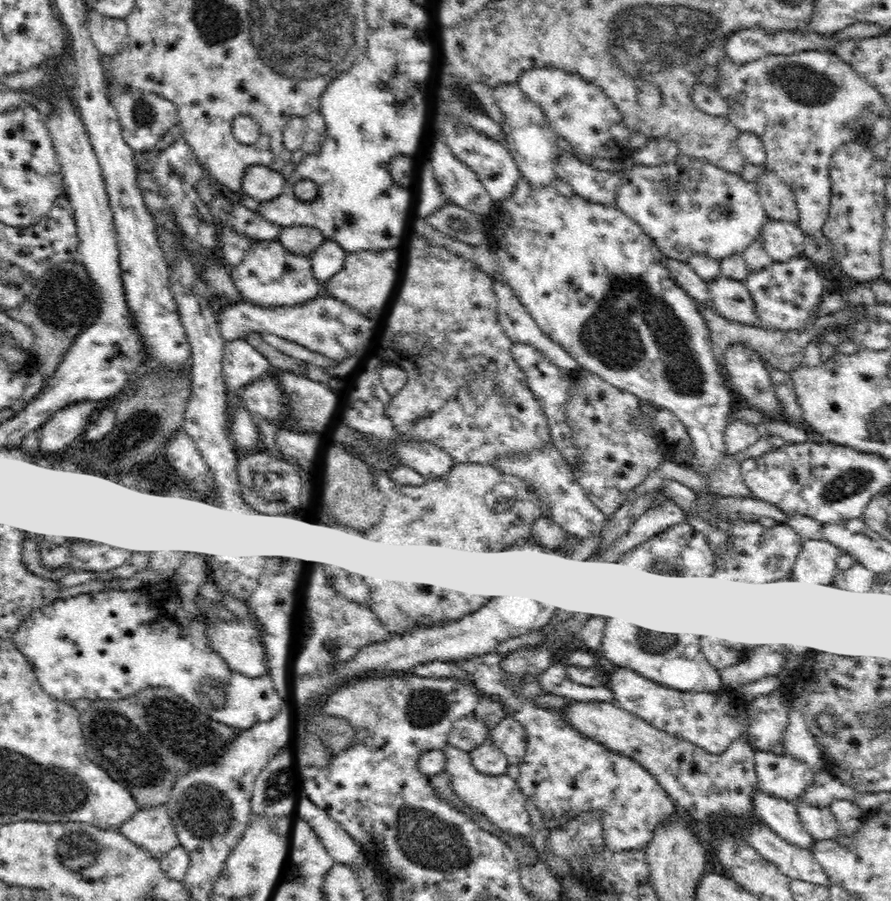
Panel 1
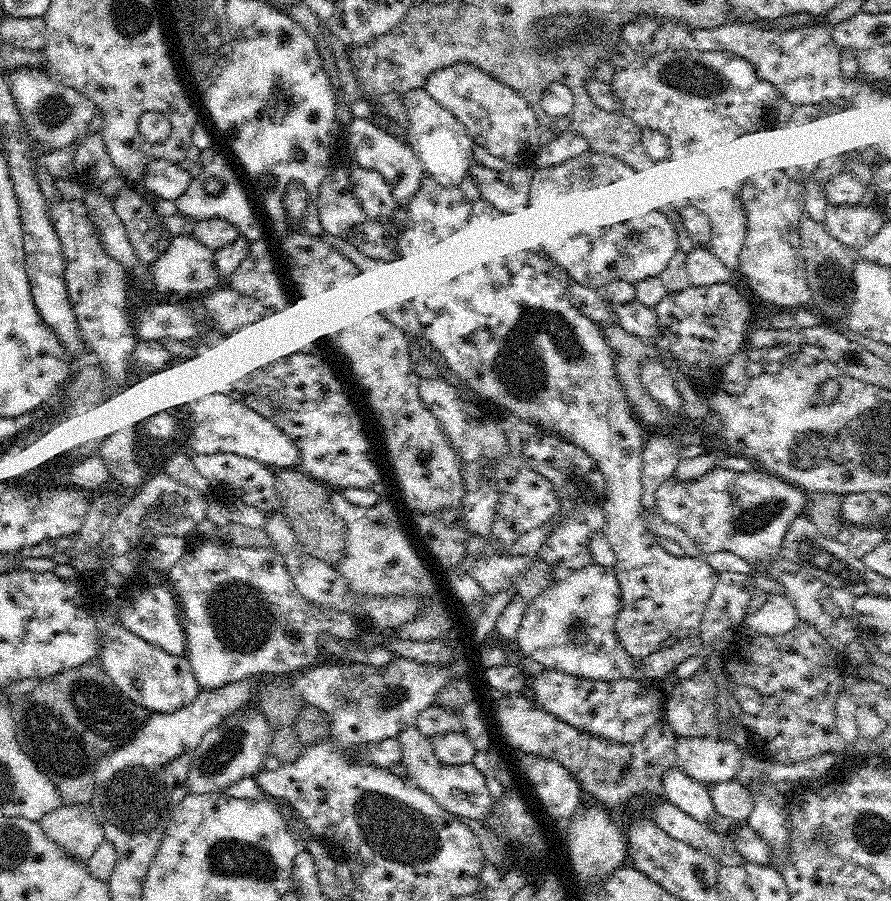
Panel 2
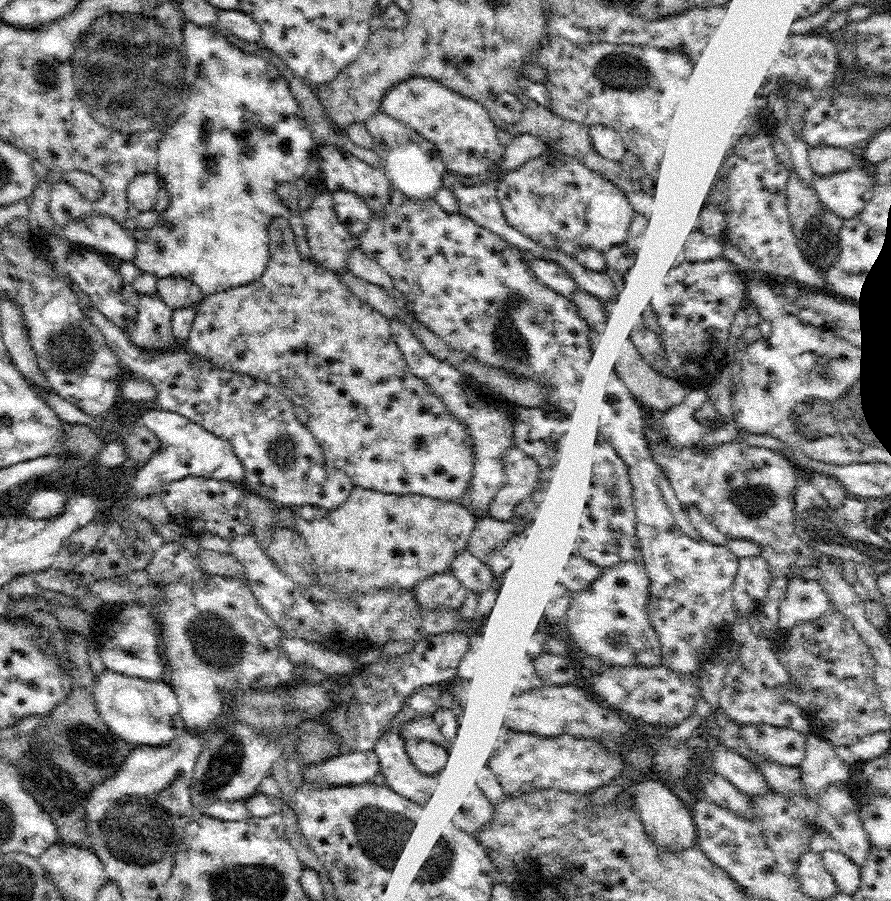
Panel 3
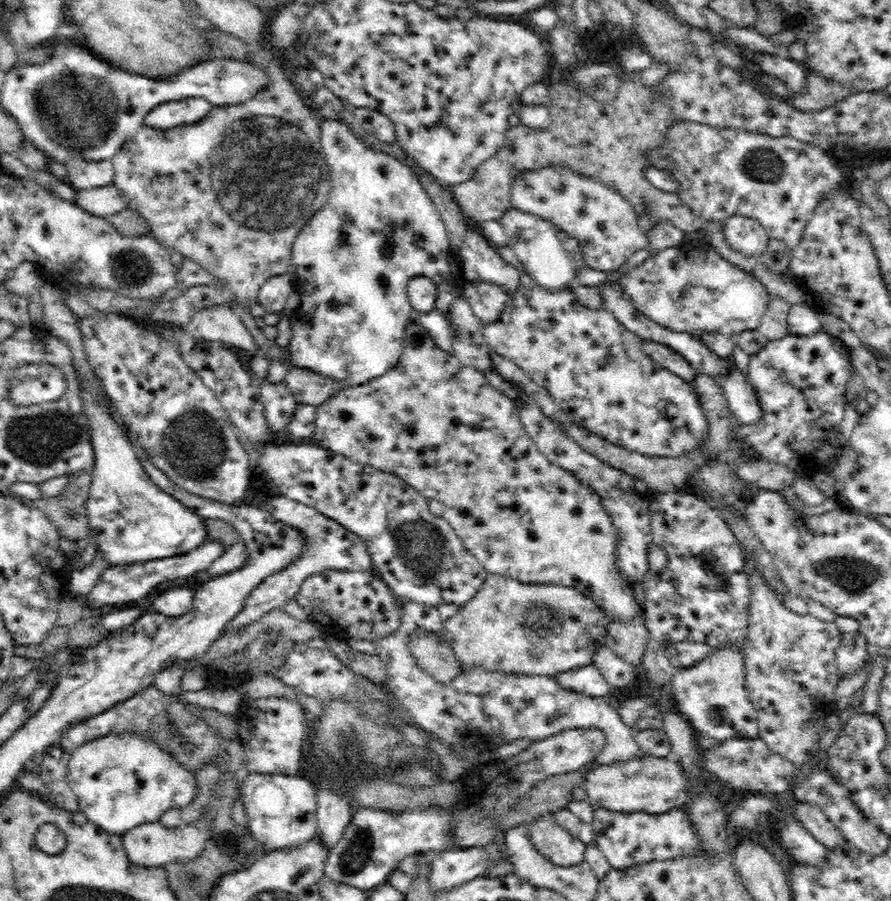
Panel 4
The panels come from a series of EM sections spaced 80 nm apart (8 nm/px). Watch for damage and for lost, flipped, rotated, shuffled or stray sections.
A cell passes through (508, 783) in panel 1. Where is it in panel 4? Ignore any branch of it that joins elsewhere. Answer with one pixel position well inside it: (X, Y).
(578, 884)

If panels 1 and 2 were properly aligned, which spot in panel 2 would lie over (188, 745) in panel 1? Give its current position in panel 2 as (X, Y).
(114, 731)

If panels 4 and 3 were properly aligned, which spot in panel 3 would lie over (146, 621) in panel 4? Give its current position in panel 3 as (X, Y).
(5, 519)

